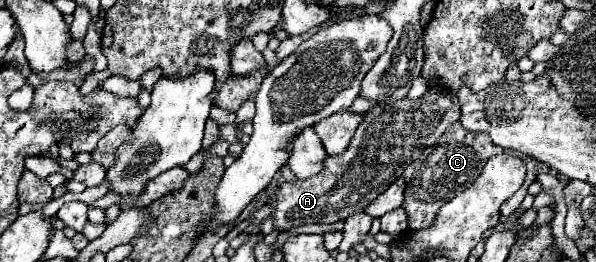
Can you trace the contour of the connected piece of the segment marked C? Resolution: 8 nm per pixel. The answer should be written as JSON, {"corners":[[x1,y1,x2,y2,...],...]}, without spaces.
{"corners":[[454,122,438,138,438,142,434,146,426,148,422,152,422,156,416,162,412,162,410,166,406,166,406,170,404,170,406,192,404,192,402,208,408,214,410,230,422,230,422,228,432,226,444,200,450,200,450,198,454,198,456,192,468,188,472,184,472,180,480,174,486,160,498,152,506,152,506,148,496,146,488,138,488,134,468,132,466,128,462,128,460,122]]}

